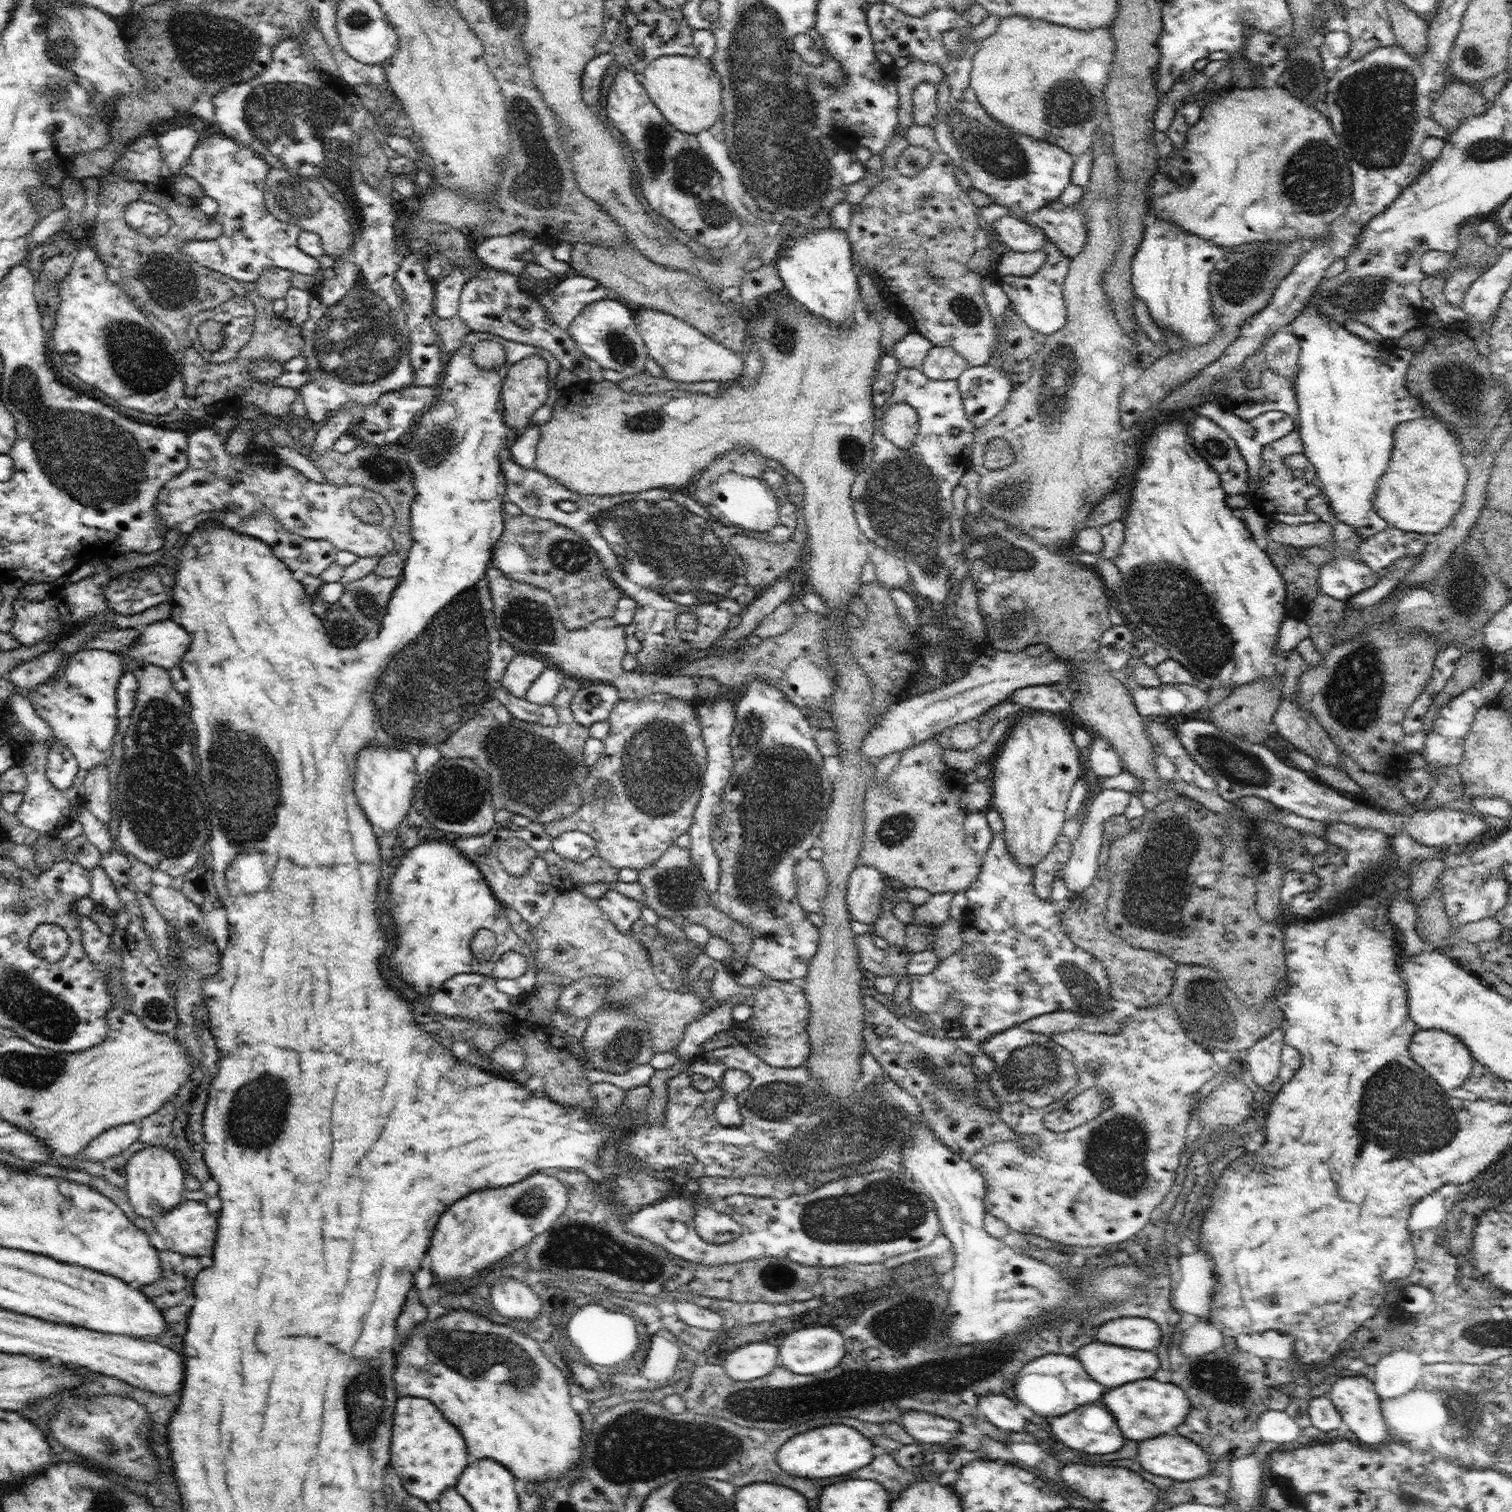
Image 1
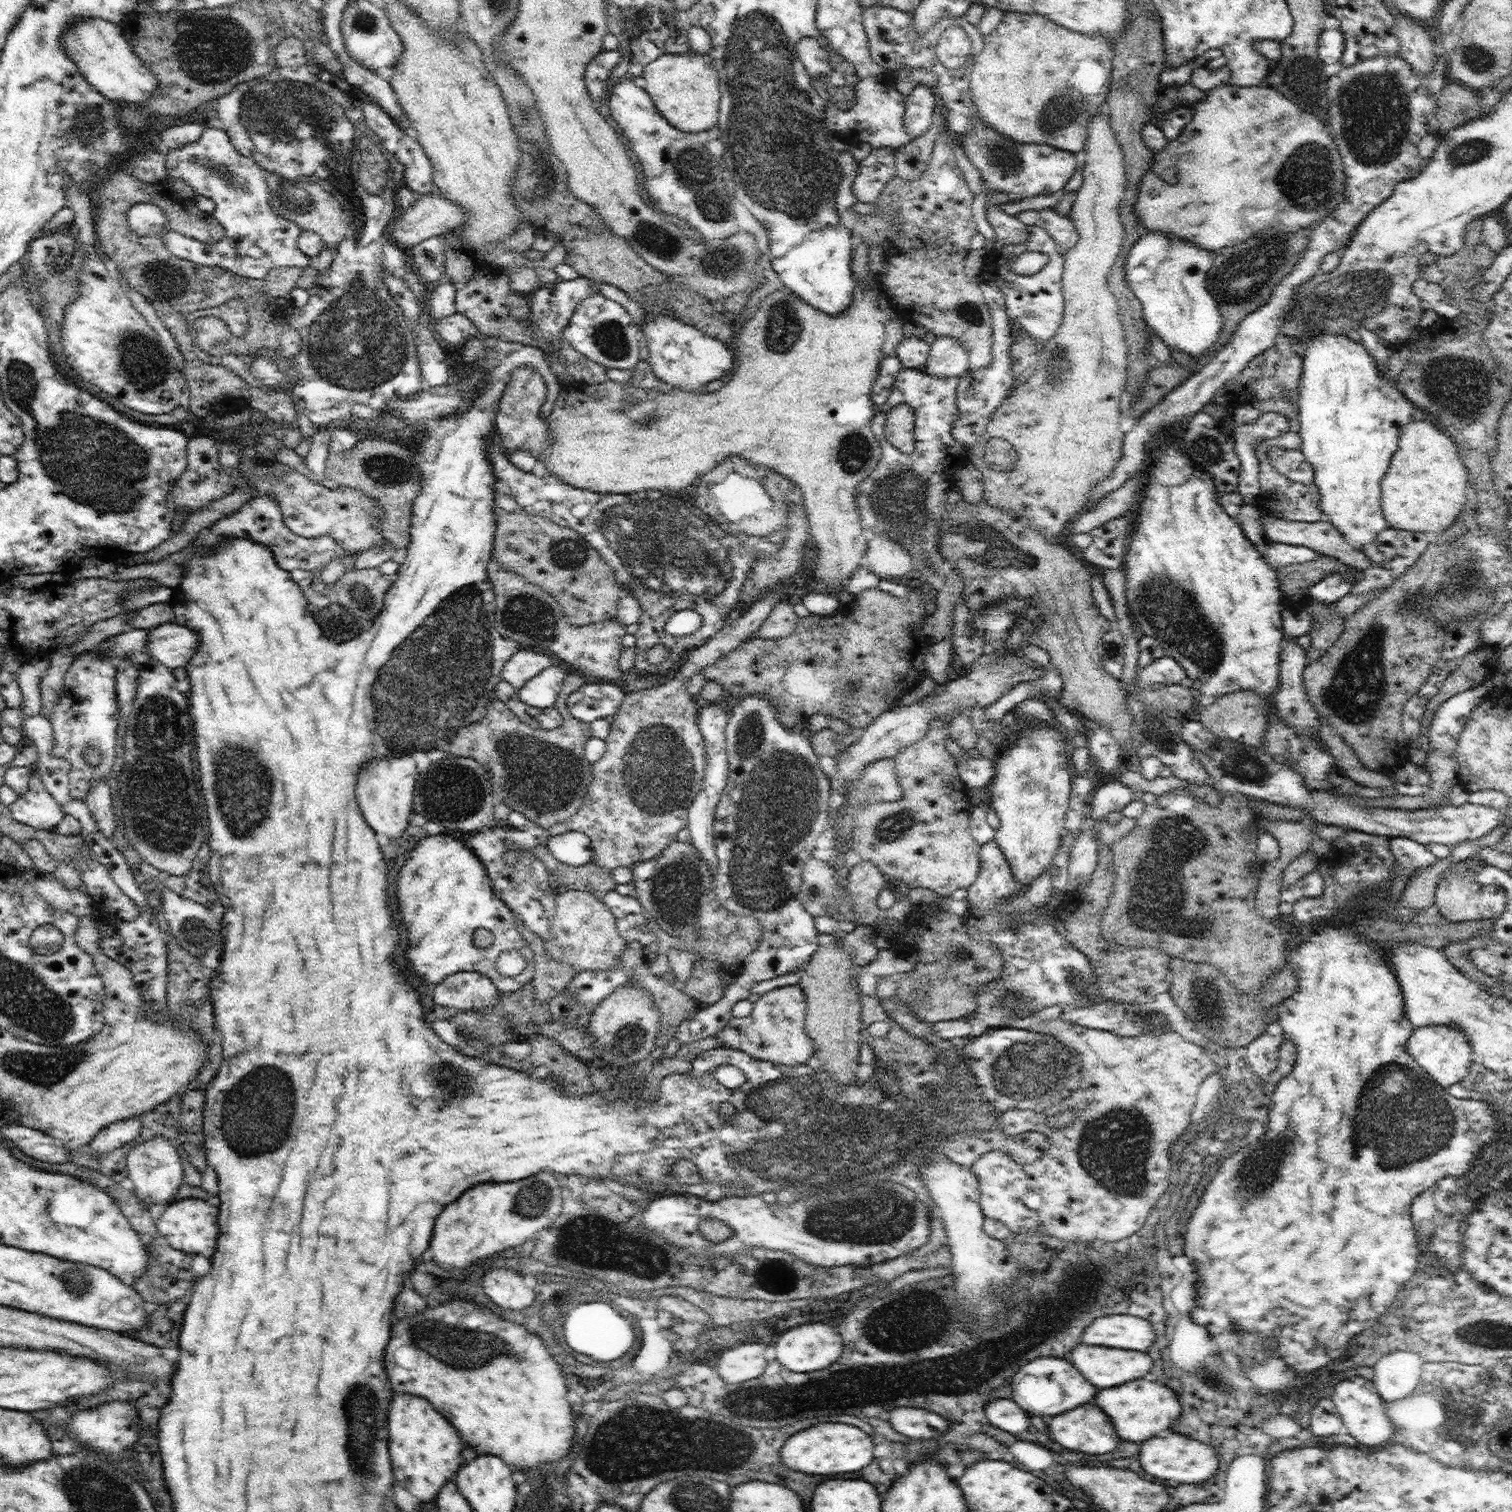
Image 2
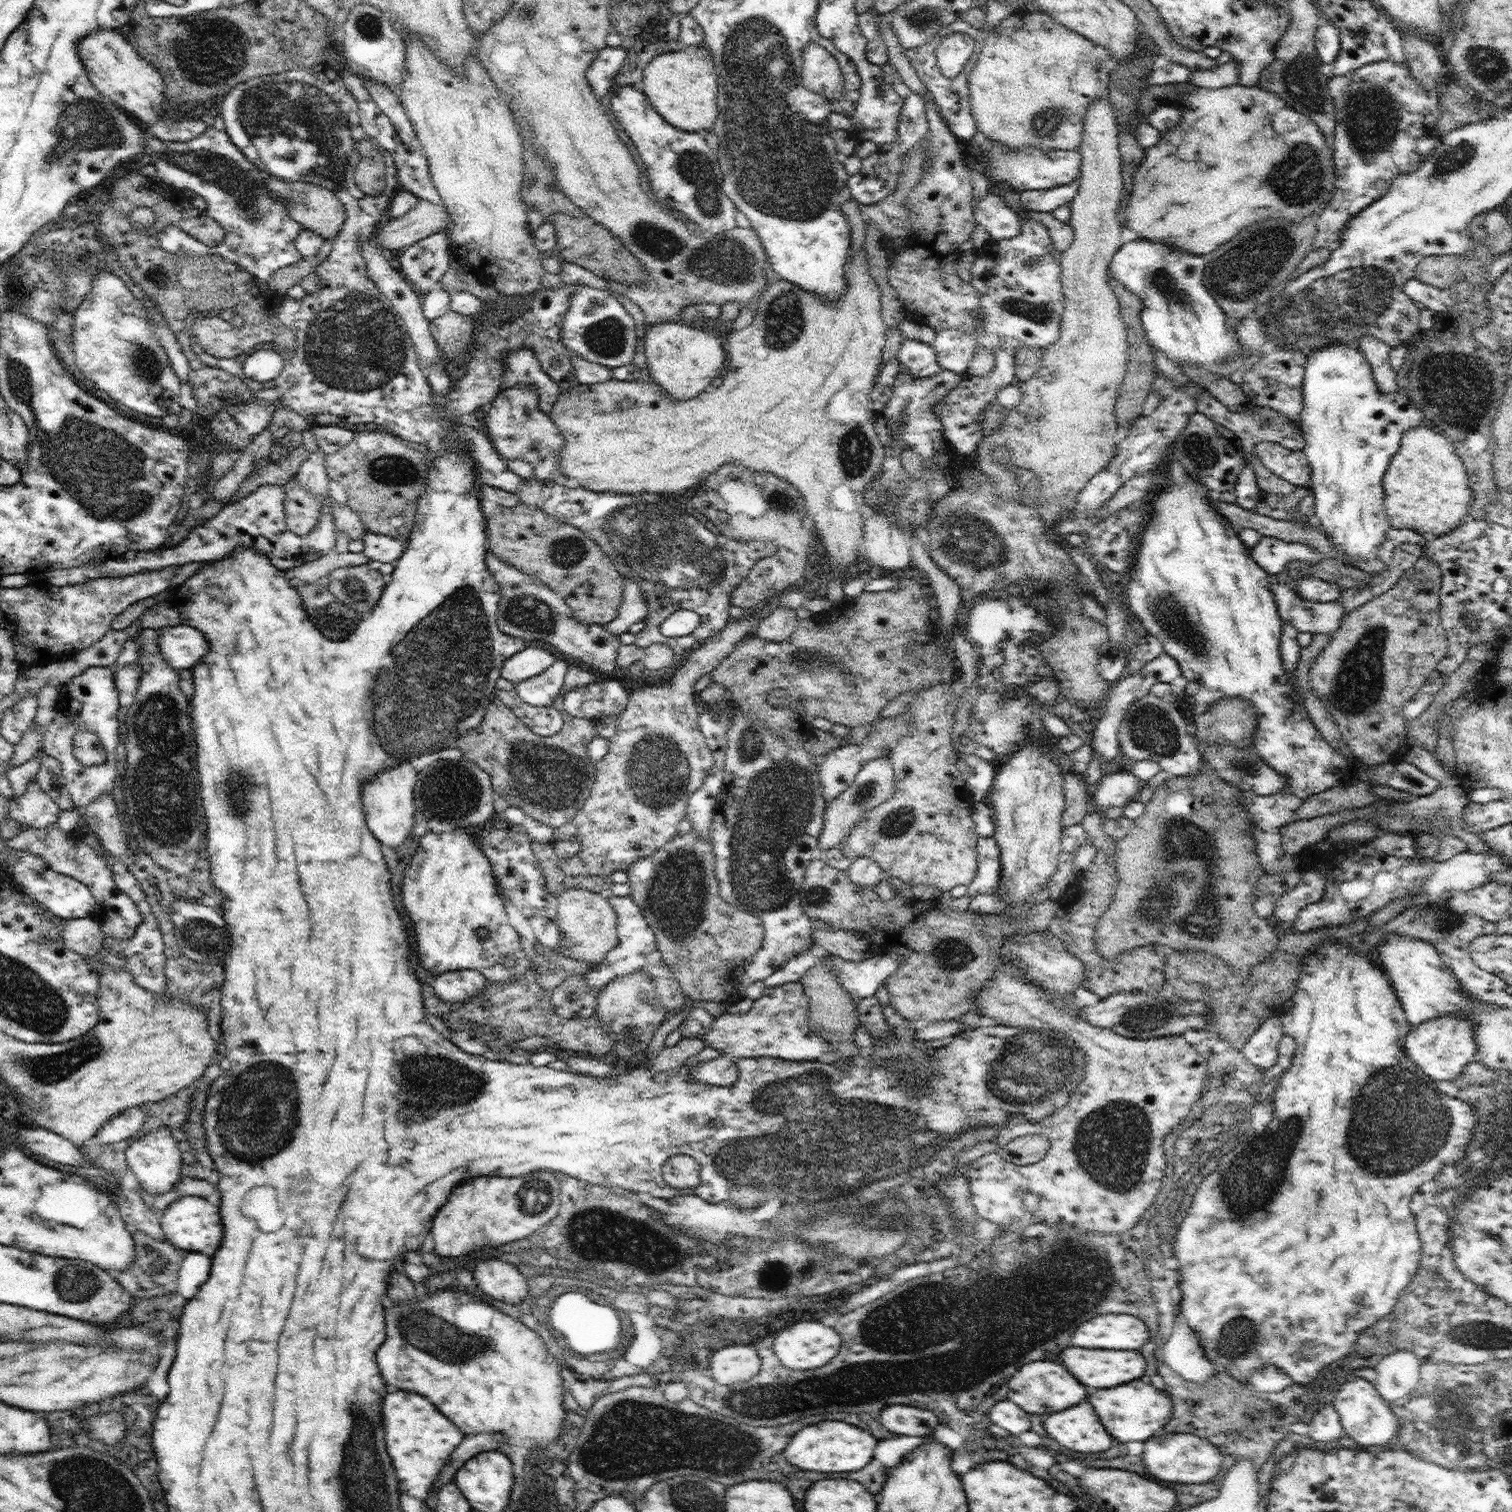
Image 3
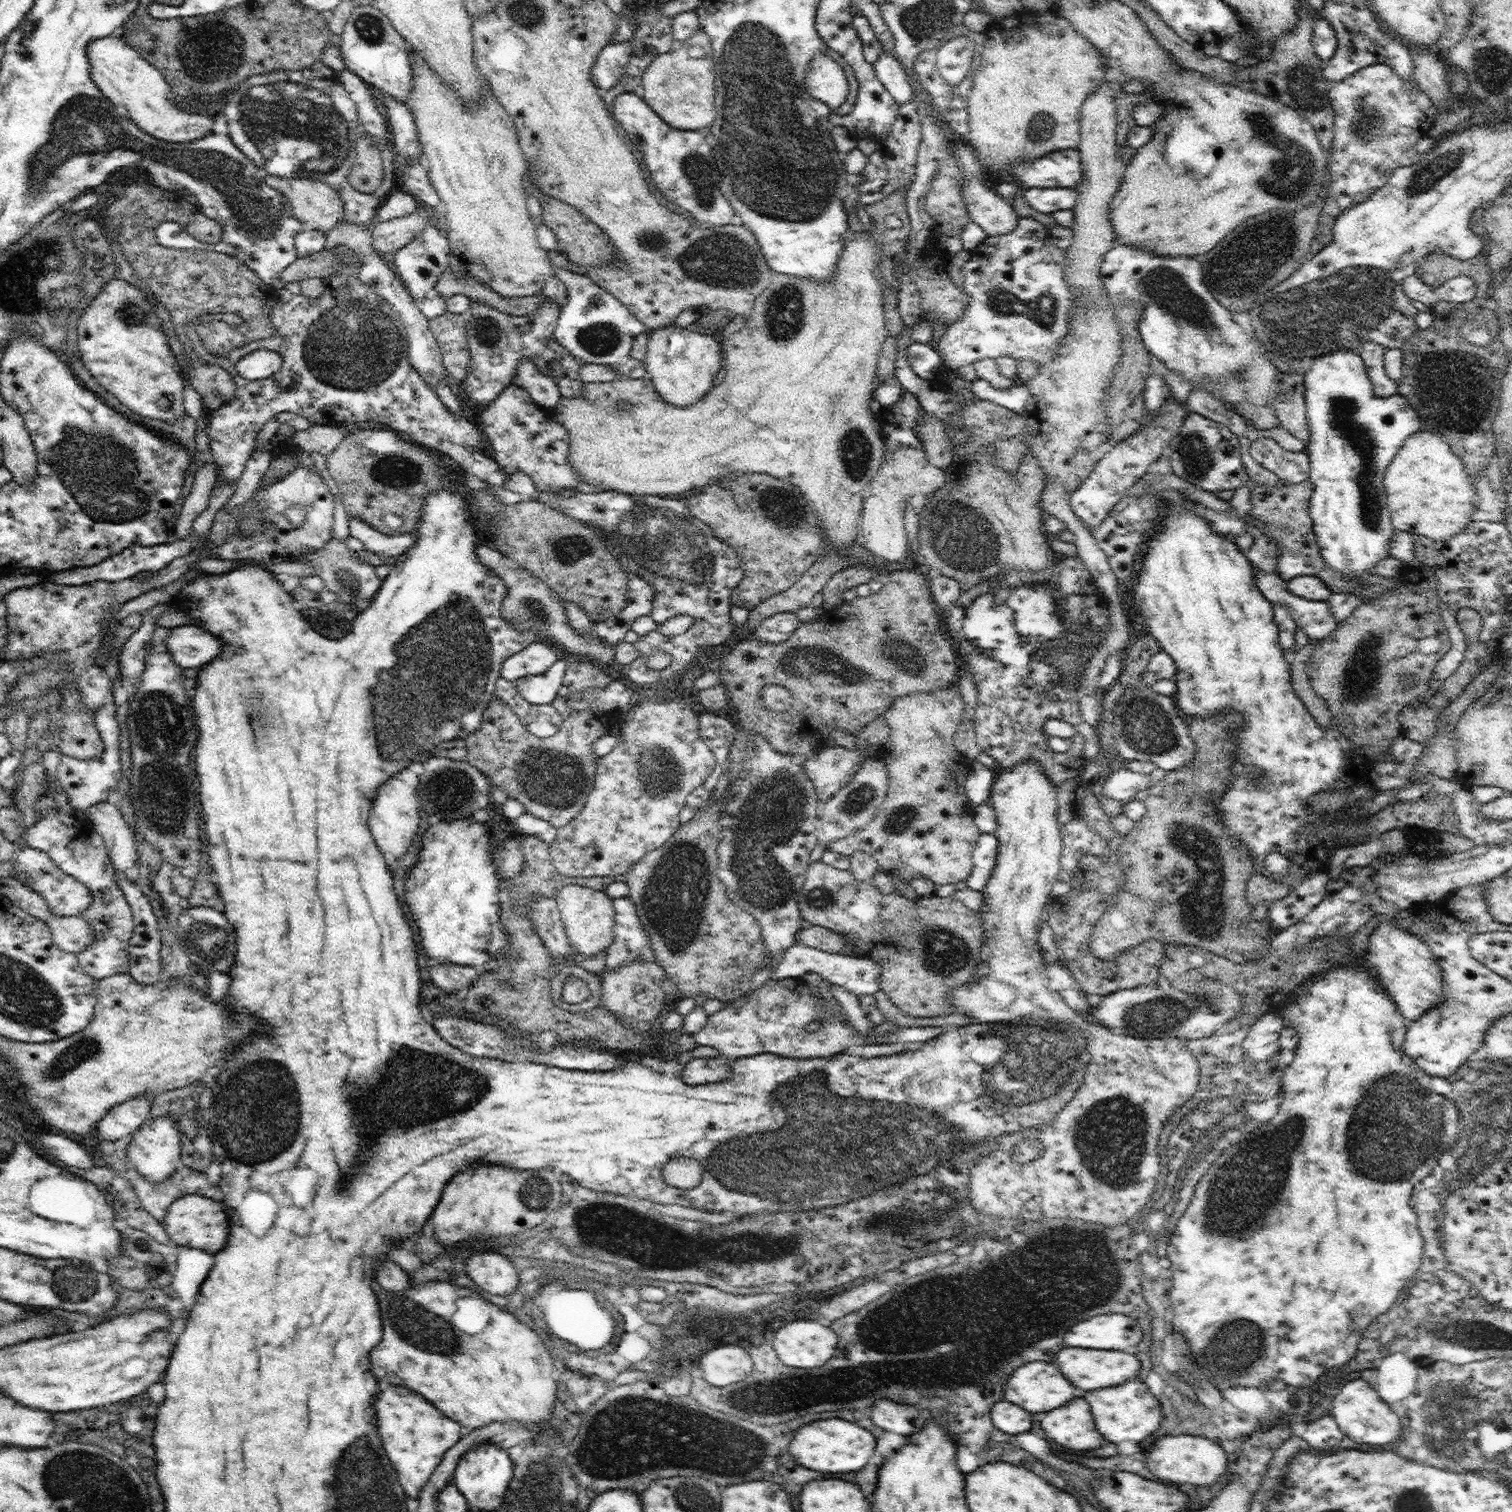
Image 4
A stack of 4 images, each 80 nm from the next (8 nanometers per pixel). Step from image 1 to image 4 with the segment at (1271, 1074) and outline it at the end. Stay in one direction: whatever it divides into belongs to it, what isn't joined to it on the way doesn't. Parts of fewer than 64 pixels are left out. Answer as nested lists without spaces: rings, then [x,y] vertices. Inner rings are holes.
[[[1274,1011],[1264,1014],[1252,1026],[1243,1040],[1243,1051],[1256,1062],[1269,1061],[1279,1051],[1279,1036],[1283,1029],[1283,1017]]]

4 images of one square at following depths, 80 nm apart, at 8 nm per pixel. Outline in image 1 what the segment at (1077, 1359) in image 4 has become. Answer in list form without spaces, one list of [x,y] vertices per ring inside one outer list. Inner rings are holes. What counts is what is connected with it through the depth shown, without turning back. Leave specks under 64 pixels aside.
[[[1092,1342],[1078,1350],[1078,1360],[1086,1372],[1104,1386],[1122,1386],[1138,1378],[1150,1378],[1160,1360],[1154,1352]]]

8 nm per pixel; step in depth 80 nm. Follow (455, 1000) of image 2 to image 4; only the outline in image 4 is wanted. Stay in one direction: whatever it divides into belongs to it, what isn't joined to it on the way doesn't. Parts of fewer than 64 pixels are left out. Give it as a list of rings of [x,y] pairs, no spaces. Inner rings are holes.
[[[439,964],[432,967],[430,980],[440,991],[455,997],[465,986],[471,987],[473,982],[479,977],[478,971],[474,967],[461,966],[458,964]]]

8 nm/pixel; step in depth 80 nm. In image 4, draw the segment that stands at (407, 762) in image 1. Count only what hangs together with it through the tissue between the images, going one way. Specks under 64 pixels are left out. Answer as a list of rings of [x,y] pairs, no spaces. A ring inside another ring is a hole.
[[[406,767],[387,781],[384,781],[376,791],[368,824],[370,824],[372,836],[374,836],[376,844],[378,844],[378,848],[384,854],[394,854],[398,858],[398,856],[406,854],[406,850],[410,850],[409,846],[418,832],[423,817],[417,799],[418,785],[419,776],[409,767]]]

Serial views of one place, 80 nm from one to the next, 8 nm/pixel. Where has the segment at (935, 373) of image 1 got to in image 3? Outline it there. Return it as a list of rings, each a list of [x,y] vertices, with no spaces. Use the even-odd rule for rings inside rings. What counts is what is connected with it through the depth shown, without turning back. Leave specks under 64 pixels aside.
[[[1024,218],[1021,221],[1020,236],[1010,240],[987,240],[982,247],[974,249],[976,261],[971,269],[972,282],[976,290],[981,294],[981,309],[983,312],[983,324],[971,332],[957,329],[944,329],[936,333],[934,343],[931,345],[936,353],[936,360],[940,369],[954,372],[958,375],[967,375],[967,366],[974,353],[984,347],[995,354],[996,349],[1006,349],[1014,354],[1021,346],[1038,347],[1045,350],[1058,340],[1061,327],[1065,296],[1059,280],[1060,252],[1056,250],[1048,229],[1037,220]]]

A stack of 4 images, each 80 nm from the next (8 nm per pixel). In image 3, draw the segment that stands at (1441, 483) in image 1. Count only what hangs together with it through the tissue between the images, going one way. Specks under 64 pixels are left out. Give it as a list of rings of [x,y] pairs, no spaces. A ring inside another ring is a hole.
[[[1426,426],[1410,429],[1402,436],[1400,449],[1394,454],[1385,472],[1383,489],[1384,505],[1391,526],[1415,530],[1421,535],[1432,532],[1441,536],[1454,530],[1462,523],[1462,519],[1468,516],[1471,503],[1474,501],[1465,464],[1462,464],[1462,460],[1456,456],[1454,444],[1444,435],[1436,434]]]

